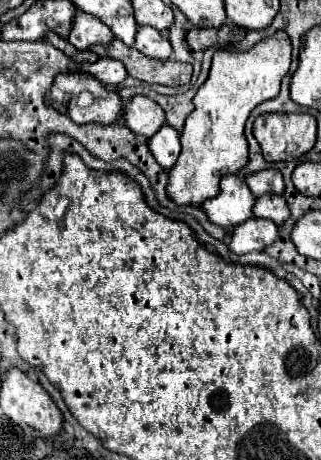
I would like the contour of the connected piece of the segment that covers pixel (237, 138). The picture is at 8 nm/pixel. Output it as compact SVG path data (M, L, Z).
M285 32L259 42L249 52L217 50L209 70L209 78L197 90L195 110L187 116L181 132L181 154L169 170L167 194L175 204L201 206L205 200L221 192L219 182L229 174L237 174L249 162L249 146L243 134L251 110L279 94L281 80L291 66L291 40Z

